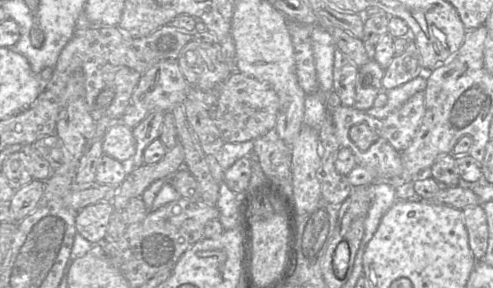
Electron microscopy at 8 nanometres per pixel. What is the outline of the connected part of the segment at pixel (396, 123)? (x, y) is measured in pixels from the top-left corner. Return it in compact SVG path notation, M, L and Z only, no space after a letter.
M425 91L410 97L384 119L382 136L399 152L411 144L425 114Z

